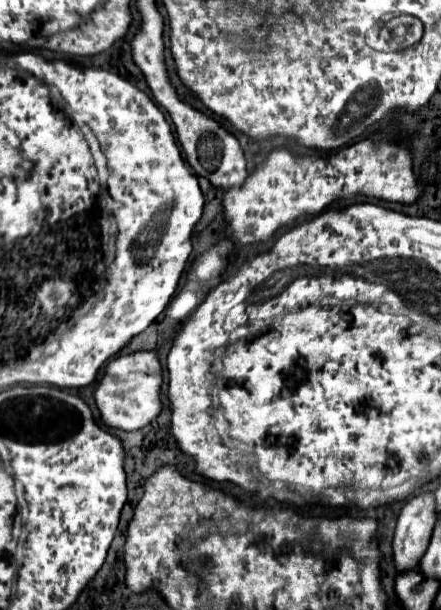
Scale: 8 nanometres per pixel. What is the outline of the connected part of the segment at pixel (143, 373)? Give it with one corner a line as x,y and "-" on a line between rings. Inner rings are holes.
139,351
113,359
107,365
105,375
95,391
95,403
103,425
121,431
137,431
145,427
161,413
159,389
161,389
161,365
155,351

